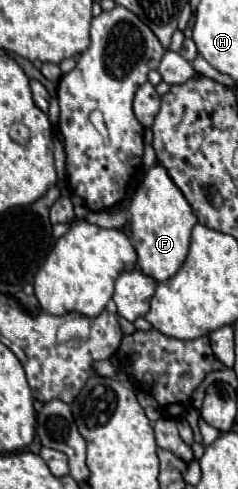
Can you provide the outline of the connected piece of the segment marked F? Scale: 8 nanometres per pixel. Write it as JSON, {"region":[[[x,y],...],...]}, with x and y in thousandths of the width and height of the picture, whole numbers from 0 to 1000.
{"region":[[[647,335],[605,356],[597,376],[555,401],[546,413],[546,458],[555,458],[555,499],[580,515],[580,544],[597,560],[647,569],[655,577],[689,577],[731,564],[765,536],[782,532],[798,503],[807,462],[832,454],[773,397],[756,397],[748,380],[706,364],[697,348],[672,335]]]}

